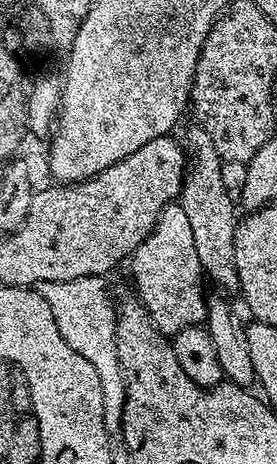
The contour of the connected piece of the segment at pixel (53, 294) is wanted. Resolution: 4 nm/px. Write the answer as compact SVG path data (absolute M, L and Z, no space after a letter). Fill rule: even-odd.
M87 275L70 281L46 281L35 284L34 289L50 305L50 313L54 313L54 322L58 325L58 333L66 337L66 345L74 349L74 353L82 353L90 365L94 365L94 373L98 373L98 381L102 381L102 405L104 406L104 424L108 437L113 444L120 445L124 441L124 406L128 401L126 381L122 377L122 365L118 365L118 345L116 344L117 308L112 307L112 299L104 288L103 278Z

